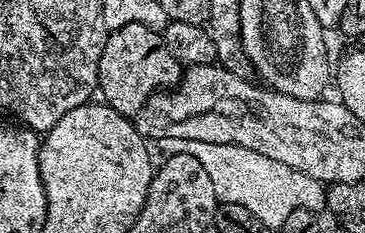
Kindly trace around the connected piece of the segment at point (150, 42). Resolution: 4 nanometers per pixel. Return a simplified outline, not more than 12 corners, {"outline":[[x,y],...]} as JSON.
{"outline":[[131,23],[107,32],[103,102],[132,117],[182,65],[164,36]]}

